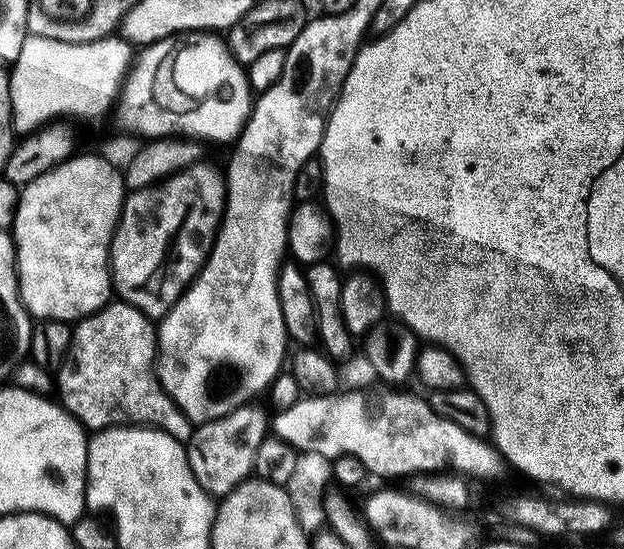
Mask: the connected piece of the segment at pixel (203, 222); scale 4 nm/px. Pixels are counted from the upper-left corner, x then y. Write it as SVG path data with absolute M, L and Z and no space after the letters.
M190 163L179 168L178 172L165 177L157 185L133 190L122 202L118 229L110 244L112 285L121 300L136 306L144 316L151 319L165 317L166 312L194 282L214 246L218 227L222 223L222 213L226 210L226 179L223 170L214 165L198 164Z

